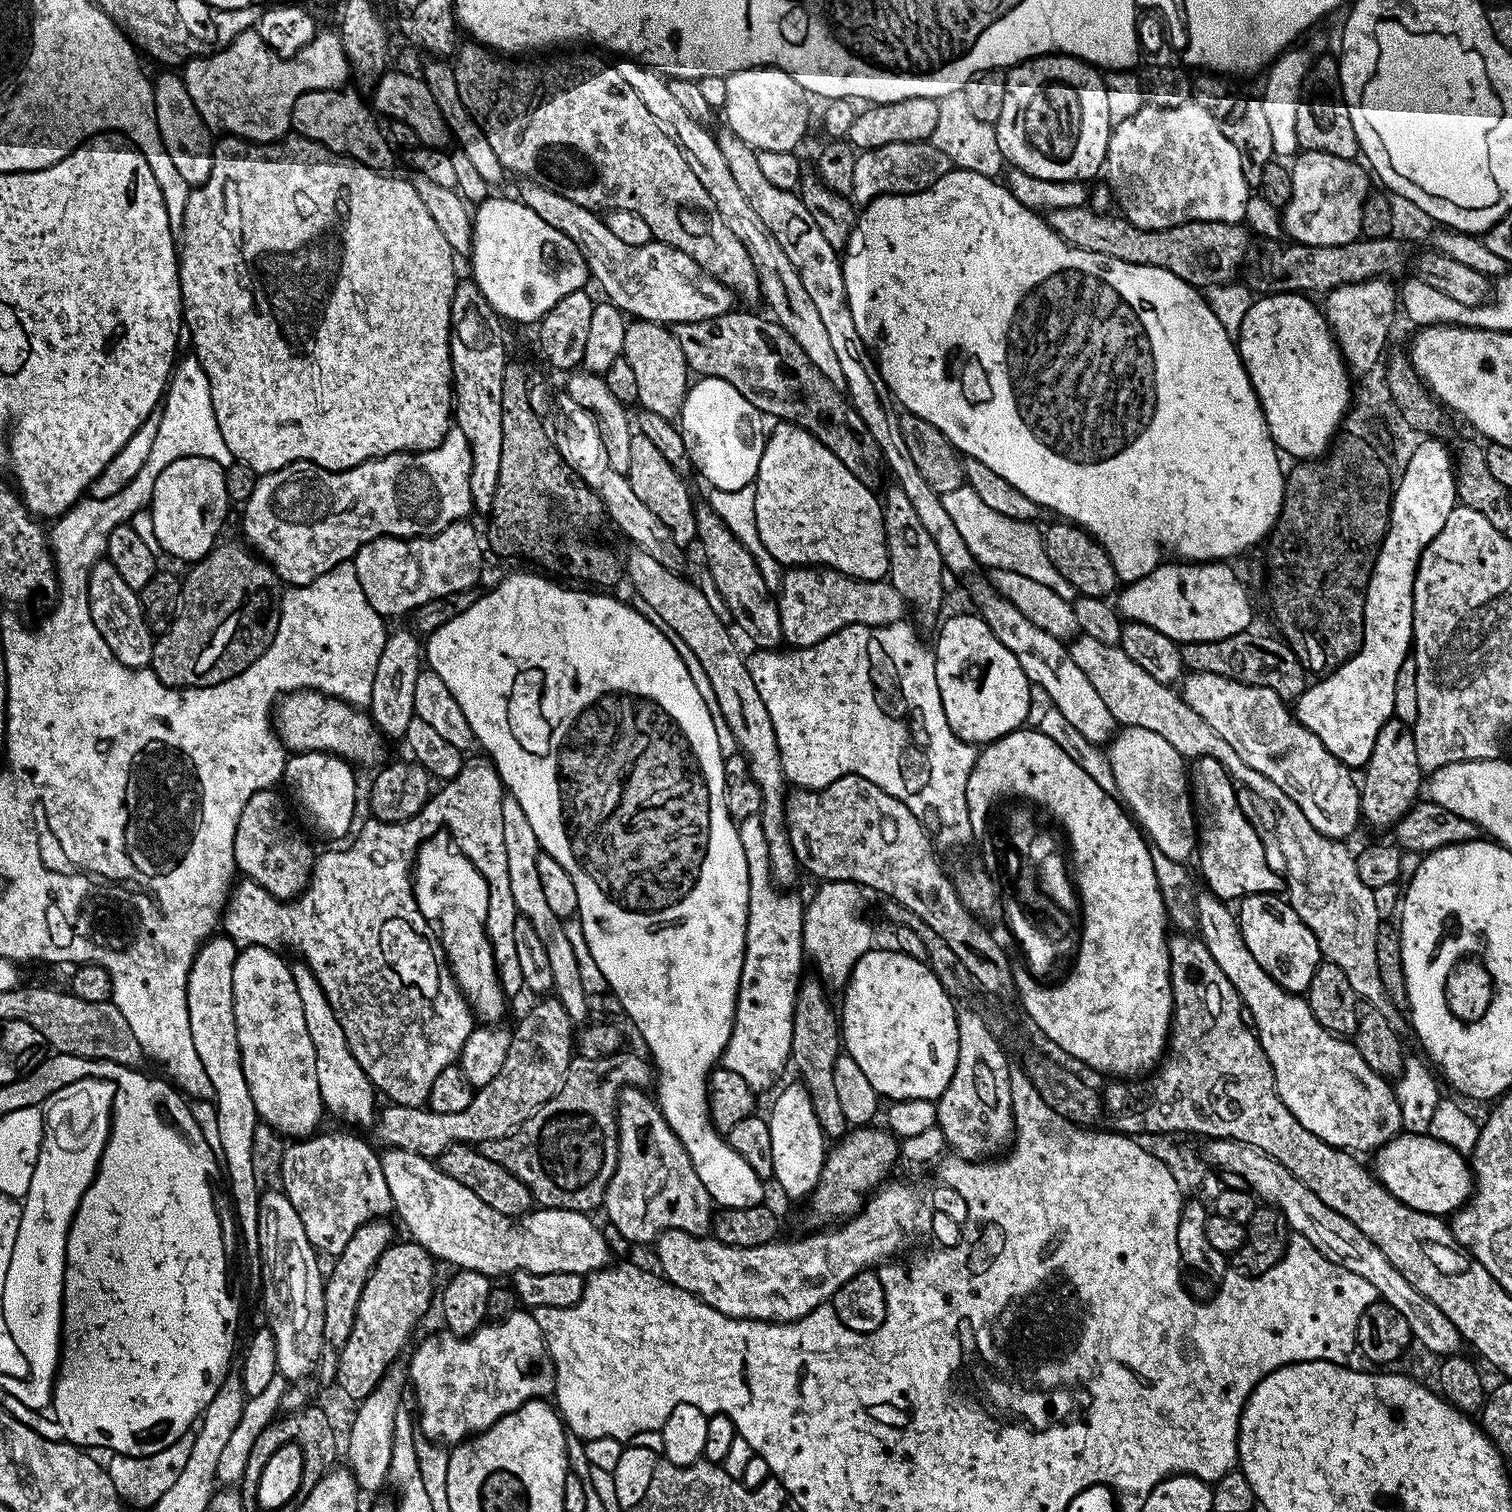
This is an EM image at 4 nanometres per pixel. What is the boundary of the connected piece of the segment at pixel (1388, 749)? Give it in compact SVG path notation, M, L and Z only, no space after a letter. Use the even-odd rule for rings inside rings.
M1392 717L1378 730L1370 758L1360 780L1361 819L1374 828L1391 829L1412 808L1424 784L1424 771L1418 766L1411 725Z

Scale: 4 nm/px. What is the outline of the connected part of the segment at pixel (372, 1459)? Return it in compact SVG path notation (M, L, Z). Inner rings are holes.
M394 1366L380 1379L378 1387L357 1405L358 1410L348 1432L346 1464L363 1493L376 1492L384 1484L387 1485L390 1459L393 1458L394 1430L402 1410L400 1402L407 1380L407 1371L403 1367Z

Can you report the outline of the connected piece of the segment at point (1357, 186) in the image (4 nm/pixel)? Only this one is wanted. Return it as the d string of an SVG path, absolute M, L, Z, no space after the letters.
M1301 151L1291 161L1290 171L1292 189L1290 202L1282 209L1282 228L1295 243L1308 247L1342 246L1361 235L1362 206L1370 195L1369 173L1363 163L1334 158L1334 154Z

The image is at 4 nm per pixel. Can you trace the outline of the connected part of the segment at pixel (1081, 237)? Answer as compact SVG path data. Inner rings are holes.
M1083 206L1077 208L1054 208L1047 213L1048 224L1072 248L1090 250L1094 254L1106 254L1122 262L1138 266L1158 266L1178 274L1187 284L1197 290L1212 284L1227 284L1248 256L1250 232L1243 223L1227 224L1195 220L1166 230L1147 232L1134 226L1129 220L1117 218Z

